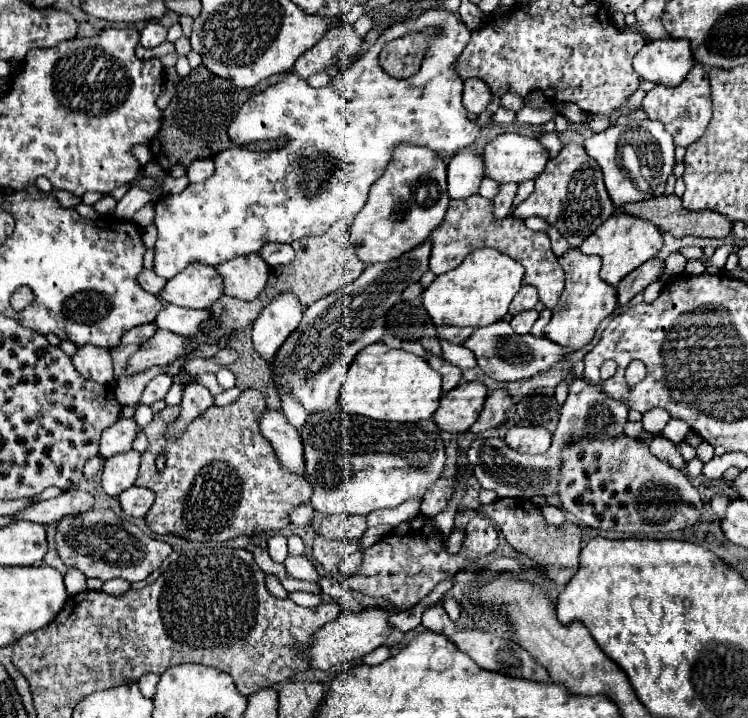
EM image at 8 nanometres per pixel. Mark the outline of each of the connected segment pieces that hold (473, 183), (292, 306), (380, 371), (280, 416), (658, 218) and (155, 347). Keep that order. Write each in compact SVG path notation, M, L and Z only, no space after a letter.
M466 148L464 152L456 152L450 158L450 162L448 162L448 194L450 194L450 198L466 198L466 196L478 194L478 186L484 176L482 164L484 164L482 156L470 148Z
M292 294L278 296L262 310L260 318L252 326L252 342L268 366L274 364L280 344L284 344L284 340L298 328L300 320L302 308Z
M376 342L358 352L350 364L340 392L340 404L352 414L374 420L416 422L432 418L440 396L440 374L432 370L424 358L404 350L392 350L386 344Z
M266 408L260 420L262 434L272 442L278 458L290 472L304 476L304 452L298 430L288 422L282 410Z
M672 194L672 196L656 196L652 200L642 200L642 202L636 202L636 204L626 204L626 206L622 206L622 212L628 212L628 214L644 218L644 220L650 220L662 232L670 232L676 238L682 238L682 236L726 238L730 234L730 230L732 230L732 220L728 220L726 216L720 216L718 212L712 212L712 210L706 210L706 212L688 212L682 206L682 200L676 194Z
M158 330L154 338L150 338L146 344L140 346L138 352L130 356L124 372L128 376L134 376L134 374L146 372L152 366L166 366L168 362L176 360L182 354L186 342L188 338L182 338L166 330Z

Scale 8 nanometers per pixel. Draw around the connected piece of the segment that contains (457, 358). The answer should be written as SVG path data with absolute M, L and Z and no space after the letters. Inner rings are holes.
M438 336L438 340L440 340L440 344L442 344L442 352L444 352L444 360L446 360L446 362L450 362L450 364L462 368L462 370L476 366L476 358L470 354L468 348L450 344L450 342L446 342L446 340L440 338L440 336Z

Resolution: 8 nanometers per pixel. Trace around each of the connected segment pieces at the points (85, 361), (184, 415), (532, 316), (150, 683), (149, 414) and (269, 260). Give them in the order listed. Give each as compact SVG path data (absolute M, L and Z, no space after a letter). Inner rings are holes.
M82 346L76 350L74 368L88 380L98 382L102 386L114 386L114 374L112 374L112 358L110 352L104 348L94 346Z
M192 382L186 386L184 390L184 398L182 398L182 412L180 418L172 422L172 426L168 428L168 438L178 438L186 426L196 420L196 416L202 416L210 406L214 404L214 396L210 394L210 390L198 382Z
M526 310L526 312L522 312L522 314L516 314L516 316L512 318L510 326L514 328L516 334L528 334L536 320L538 320L538 312L536 312L536 310Z
M144 674L144 676L138 680L138 686L140 686L140 690L142 690L142 694L144 694L146 698L154 698L158 680L160 680L158 674Z
M138 404L138 408L136 408L136 416L134 416L134 420L138 422L138 426L140 426L140 430L150 422L154 418L154 412L152 412L152 408L150 406L144 406L144 404Z
M266 244L264 248L260 248L258 256L268 266L280 266L280 264L288 264L294 260L294 250L290 244Z

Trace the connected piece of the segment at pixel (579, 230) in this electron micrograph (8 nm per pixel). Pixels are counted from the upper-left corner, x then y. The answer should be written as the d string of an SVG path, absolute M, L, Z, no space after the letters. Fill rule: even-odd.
M566 144L562 152L556 158L552 158L546 164L544 172L536 178L536 190L530 194L530 198L524 200L512 212L512 216L518 220L526 220L530 216L544 218L574 248L578 248L612 214L614 204L604 188L600 166L584 152L580 144Z

